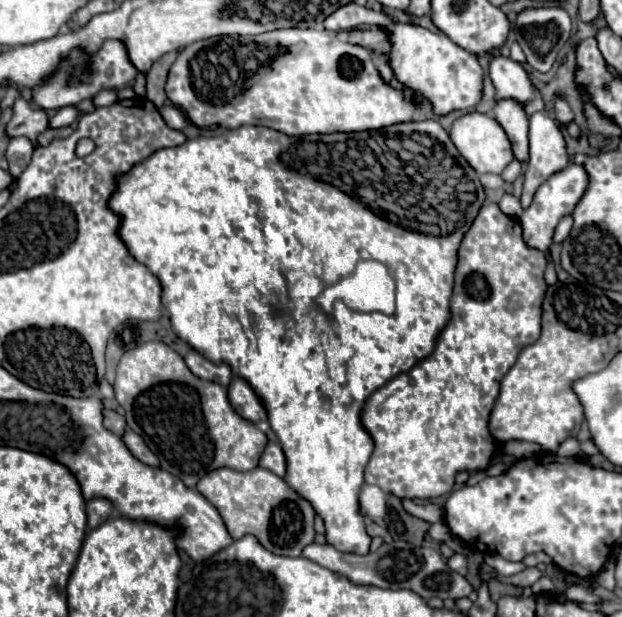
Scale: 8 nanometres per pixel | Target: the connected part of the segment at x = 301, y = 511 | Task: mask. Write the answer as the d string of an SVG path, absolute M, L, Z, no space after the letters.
M227 467L215 469L199 479L197 491L219 511L233 539L251 533L265 549L287 557L299 557L303 547L313 543L315 511L311 503L293 491L281 477L275 477L275 473L263 467L245 473Z

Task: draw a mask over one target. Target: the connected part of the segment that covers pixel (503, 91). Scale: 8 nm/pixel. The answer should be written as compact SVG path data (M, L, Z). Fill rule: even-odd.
M501 55L493 57L491 67L489 67L489 77L495 85L497 101L513 99L525 107L535 97L535 89L533 89L531 79L527 77L527 71L519 63L507 57L501 57Z

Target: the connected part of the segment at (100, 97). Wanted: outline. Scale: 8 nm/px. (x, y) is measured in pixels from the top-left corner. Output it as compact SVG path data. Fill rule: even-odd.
M103 89L103 93L97 93L93 101L95 101L95 105L97 105L97 107L113 105L113 103L117 101L117 93L115 93L115 91L107 91L107 89Z

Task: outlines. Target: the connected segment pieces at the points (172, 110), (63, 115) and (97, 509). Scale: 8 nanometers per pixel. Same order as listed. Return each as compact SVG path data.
M165 105L165 107L161 107L159 111L161 111L165 123L167 123L171 129L185 129L185 127L189 125L185 113L183 113L179 107L175 107L175 105Z
M63 107L57 111L57 115L51 117L49 125L51 127L67 127L77 119L77 109L75 107Z
M91 499L87 503L87 527L89 529L99 527L103 521L109 519L111 513L113 513L113 507L107 499Z

